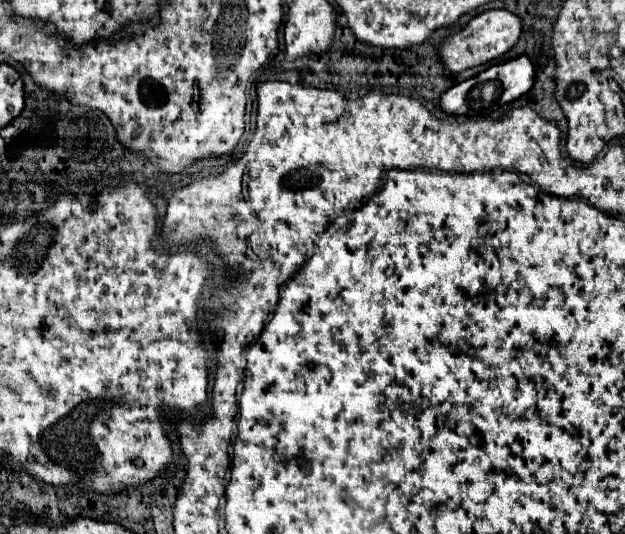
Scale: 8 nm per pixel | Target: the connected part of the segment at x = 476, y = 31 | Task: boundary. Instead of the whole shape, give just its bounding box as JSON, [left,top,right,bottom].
[439,10,523,72]

